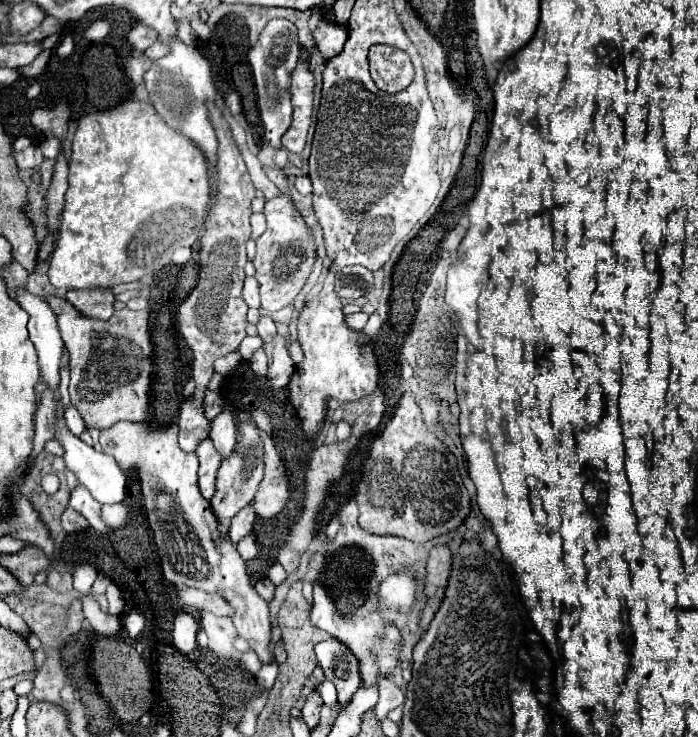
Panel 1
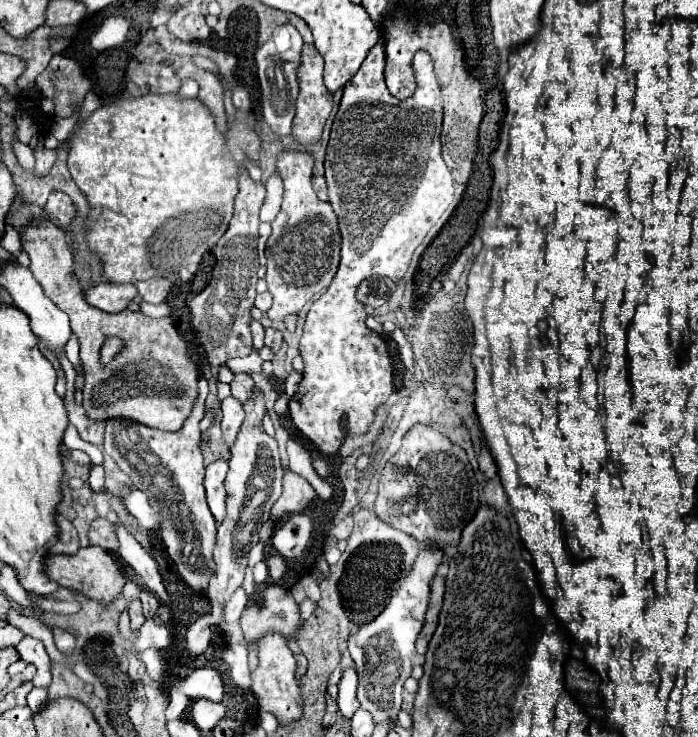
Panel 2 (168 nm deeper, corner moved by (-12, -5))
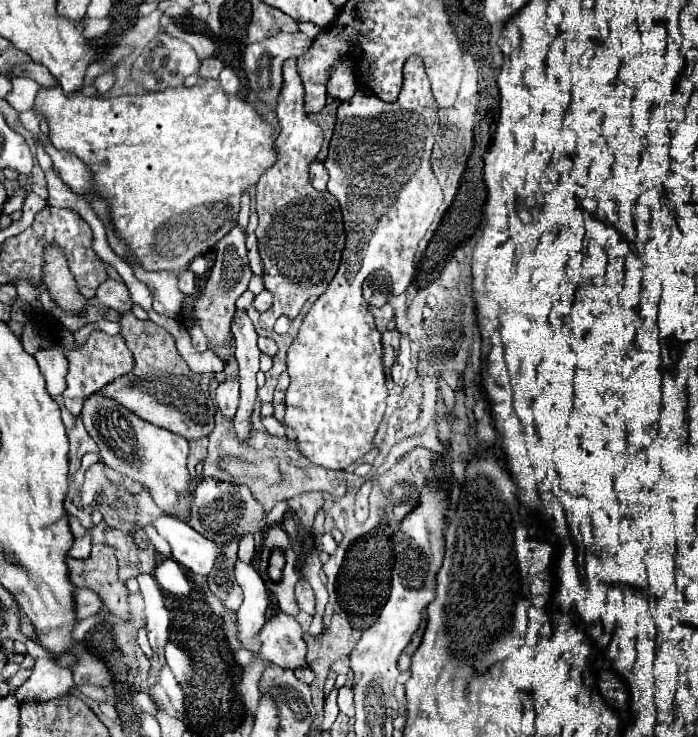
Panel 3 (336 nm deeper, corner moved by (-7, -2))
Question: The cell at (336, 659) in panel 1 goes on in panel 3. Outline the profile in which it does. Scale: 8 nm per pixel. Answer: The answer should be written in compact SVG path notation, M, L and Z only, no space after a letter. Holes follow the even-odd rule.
M349 686L339 688L339 710L347 716L355 714L355 710L353 710L353 690Z

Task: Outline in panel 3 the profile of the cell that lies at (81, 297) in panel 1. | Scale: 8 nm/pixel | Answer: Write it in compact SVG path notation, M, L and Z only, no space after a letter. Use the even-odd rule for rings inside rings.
M107 278L99 288L97 288L97 294L95 294L95 302L99 306L107 306L111 310L117 310L117 312L129 312L133 302L129 298L129 290L123 282L117 282L117 280L111 280Z

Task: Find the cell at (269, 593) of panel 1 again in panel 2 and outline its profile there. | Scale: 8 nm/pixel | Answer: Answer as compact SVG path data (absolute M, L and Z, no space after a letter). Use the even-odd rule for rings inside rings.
M268 585L262 591L262 601L244 609L240 625L248 643L260 641L266 633L280 633L284 639L292 639L300 623L300 609L292 593L280 585Z

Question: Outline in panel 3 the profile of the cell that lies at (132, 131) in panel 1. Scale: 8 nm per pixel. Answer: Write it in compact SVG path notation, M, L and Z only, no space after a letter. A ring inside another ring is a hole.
M203 80L201 86L197 84L193 88L179 86L179 88L167 88L163 92L149 92L149 94L141 94L141 96L119 96L119 98L87 98L81 92L73 92L73 94L65 96L65 92L59 86L47 88L47 90L41 88L39 94L37 94L33 110L45 114L53 146L57 150L63 150L63 152L69 152L69 154L77 156L91 170L91 174L93 174L91 176L93 196L107 202L109 220L113 224L113 234L129 246L129 254L135 258L135 262L139 262L139 266L143 266L143 270L149 270L149 272L153 272L157 268L179 272L181 268L189 266L189 262L197 254L215 246L237 222L241 192L247 190L249 186L253 186L261 178L261 174L267 170L267 166L271 166L275 162L275 152L273 152L275 132L273 132L273 126L267 124L257 114L255 106L251 102L243 100L241 96L225 94L217 80Z

